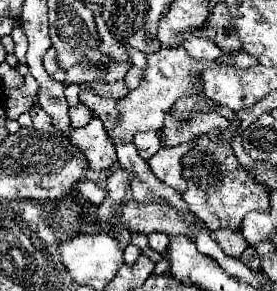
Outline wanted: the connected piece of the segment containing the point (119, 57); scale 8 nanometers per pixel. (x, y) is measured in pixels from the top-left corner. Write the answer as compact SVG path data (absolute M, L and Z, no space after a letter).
M95 16L95 24L97 24L97 32L101 38L101 54L109 56L111 62L129 62L129 54L125 50L125 46L121 46L117 40L113 40L113 36L109 36L109 30L105 28L105 22L101 20L101 16Z

